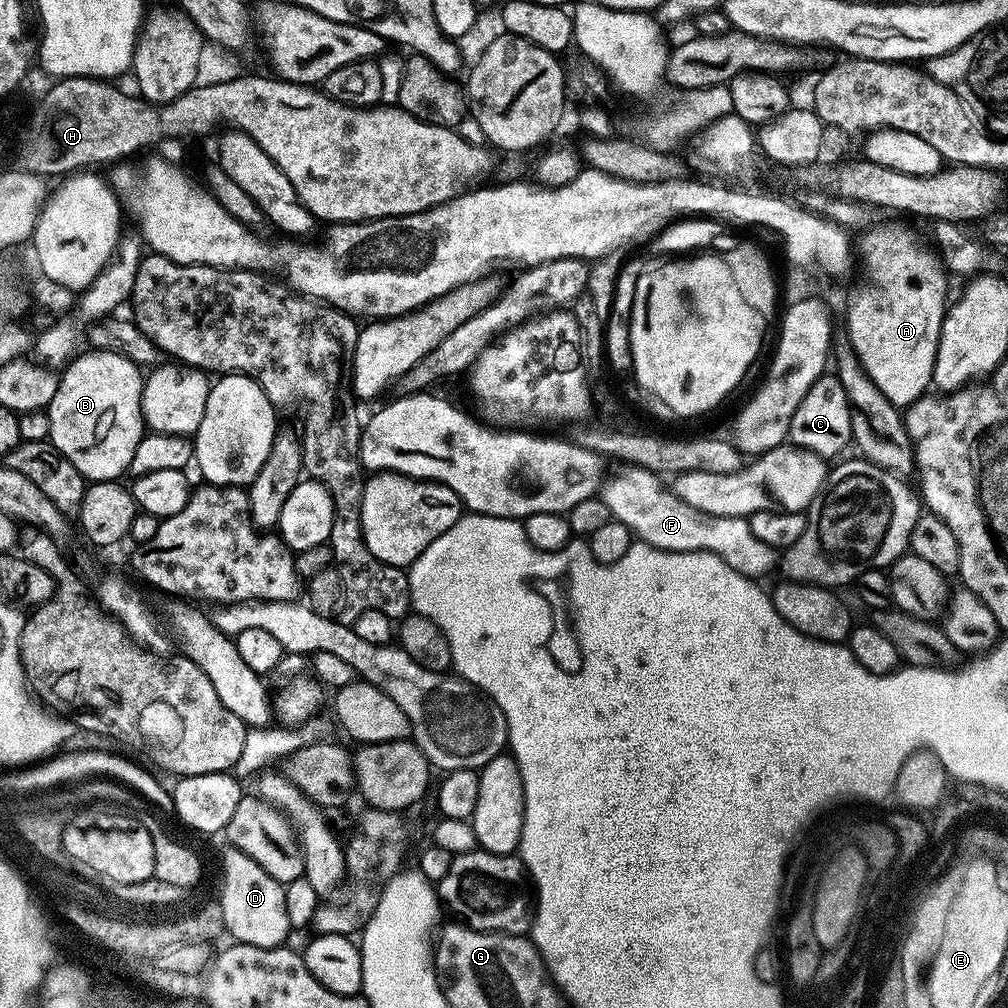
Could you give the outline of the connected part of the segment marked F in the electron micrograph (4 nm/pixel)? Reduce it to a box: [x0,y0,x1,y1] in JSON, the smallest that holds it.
[600,465,777,578]

